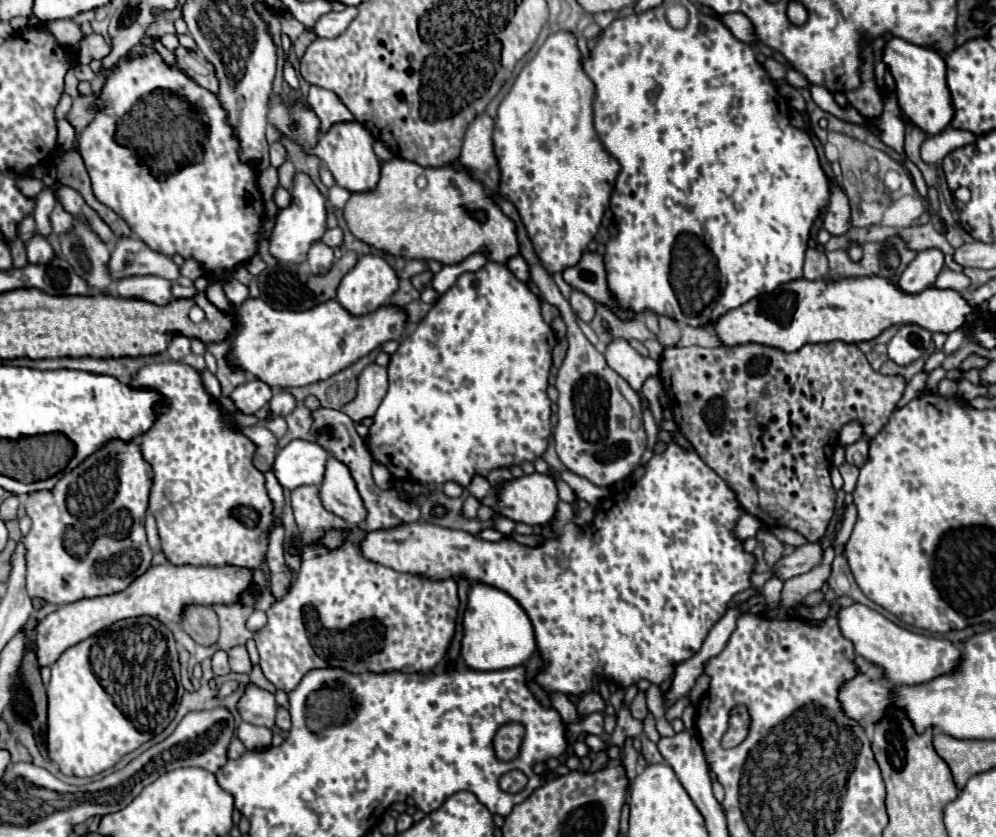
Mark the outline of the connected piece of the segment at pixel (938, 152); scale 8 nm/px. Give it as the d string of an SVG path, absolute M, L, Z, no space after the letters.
M943 129L937 135L929 135L923 145L921 145L921 159L925 163L935 163L939 165L947 153L953 149L959 149L963 145L969 145L975 141L975 135L969 131L959 131L959 129Z

